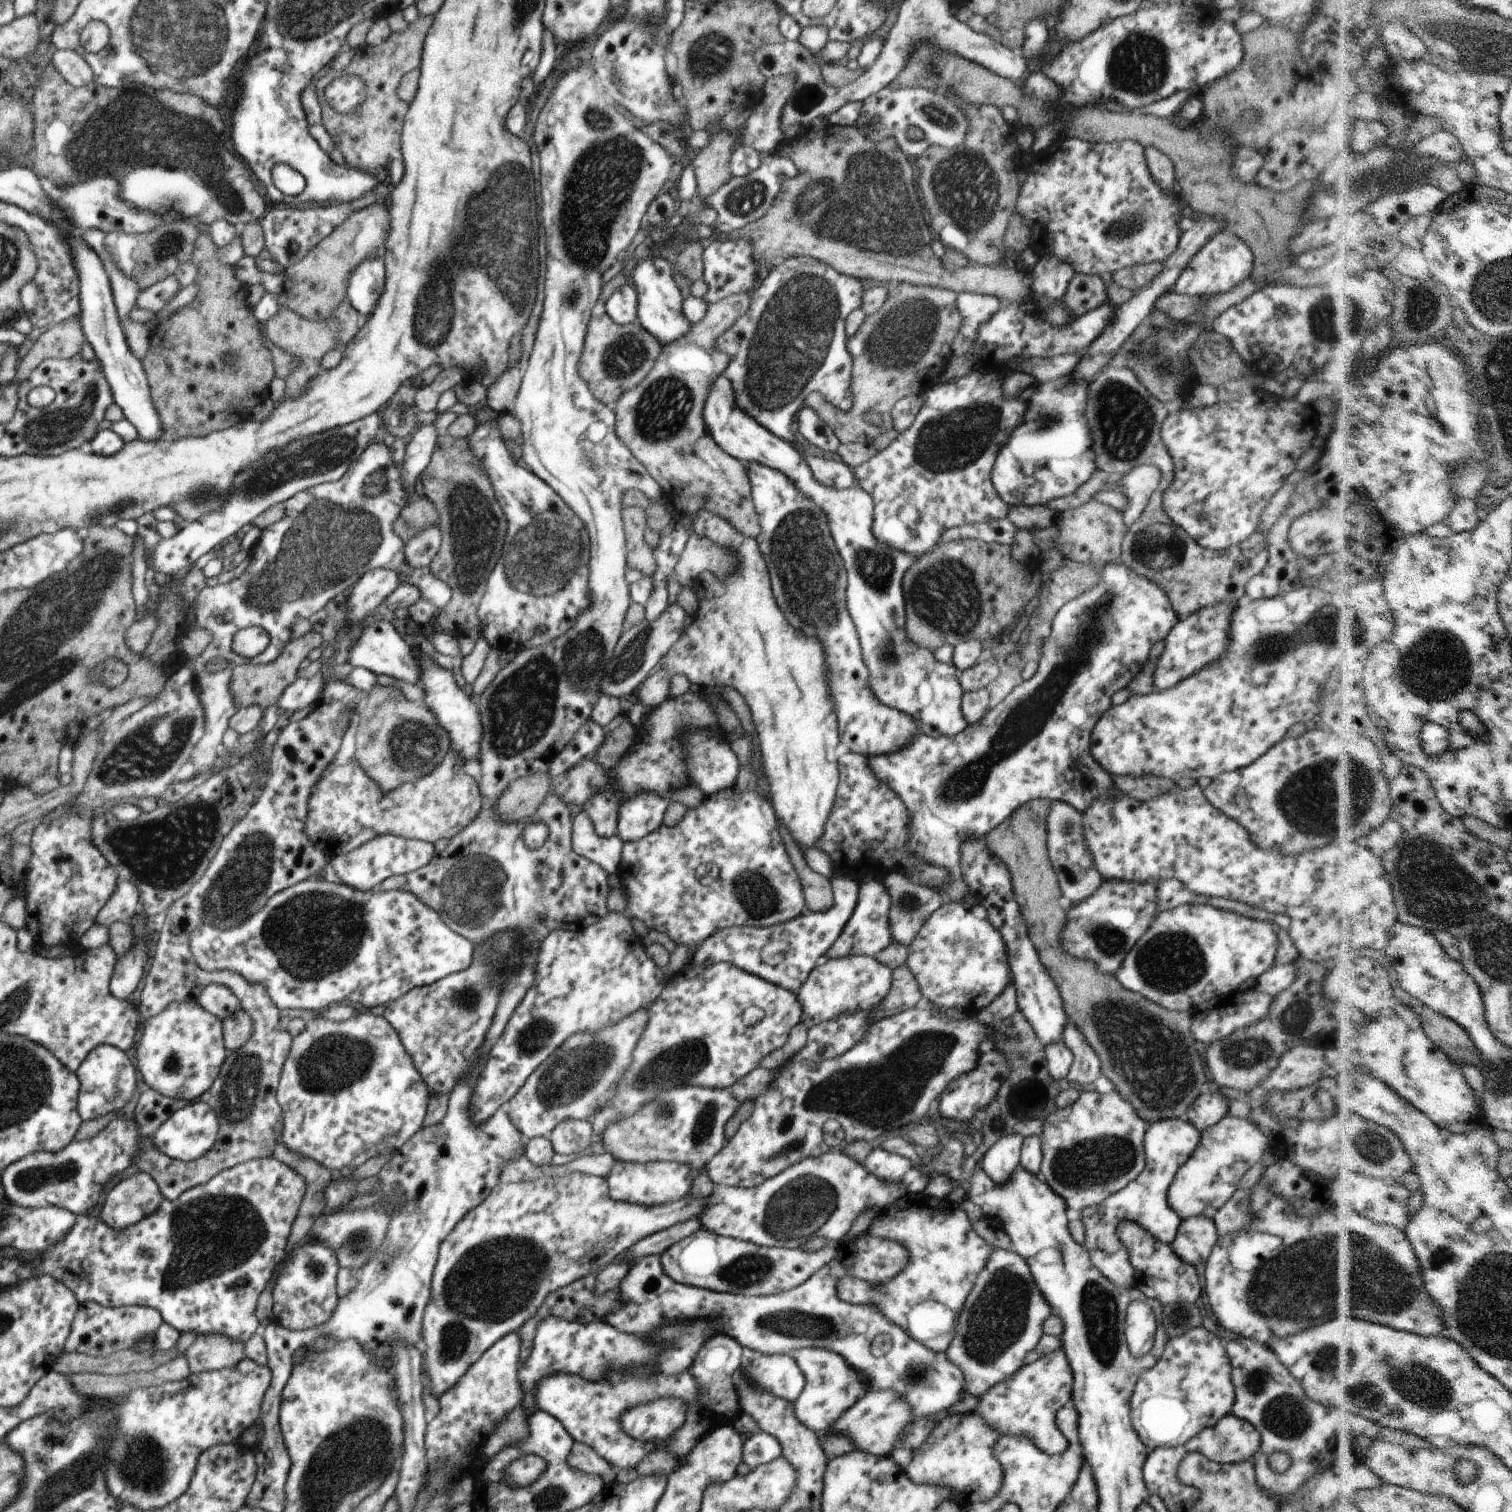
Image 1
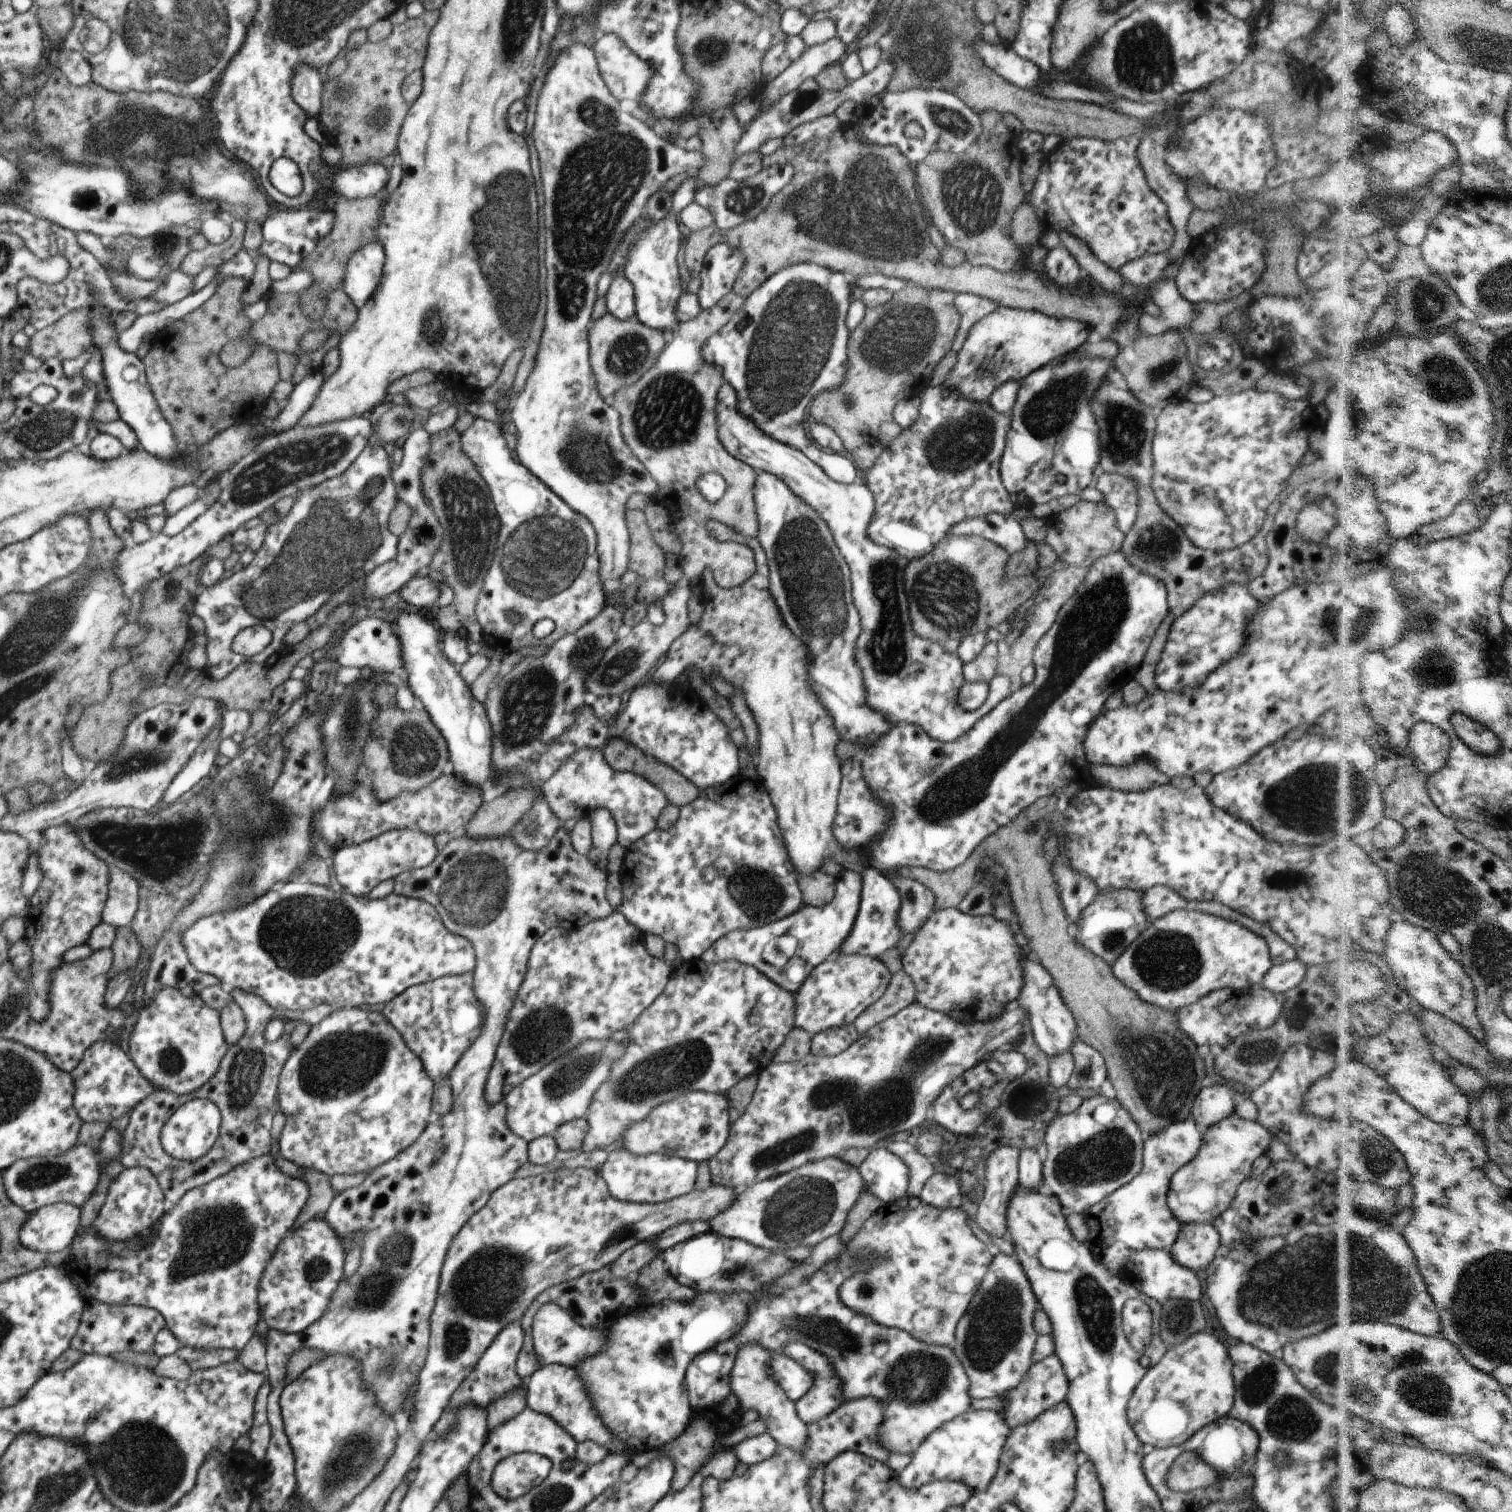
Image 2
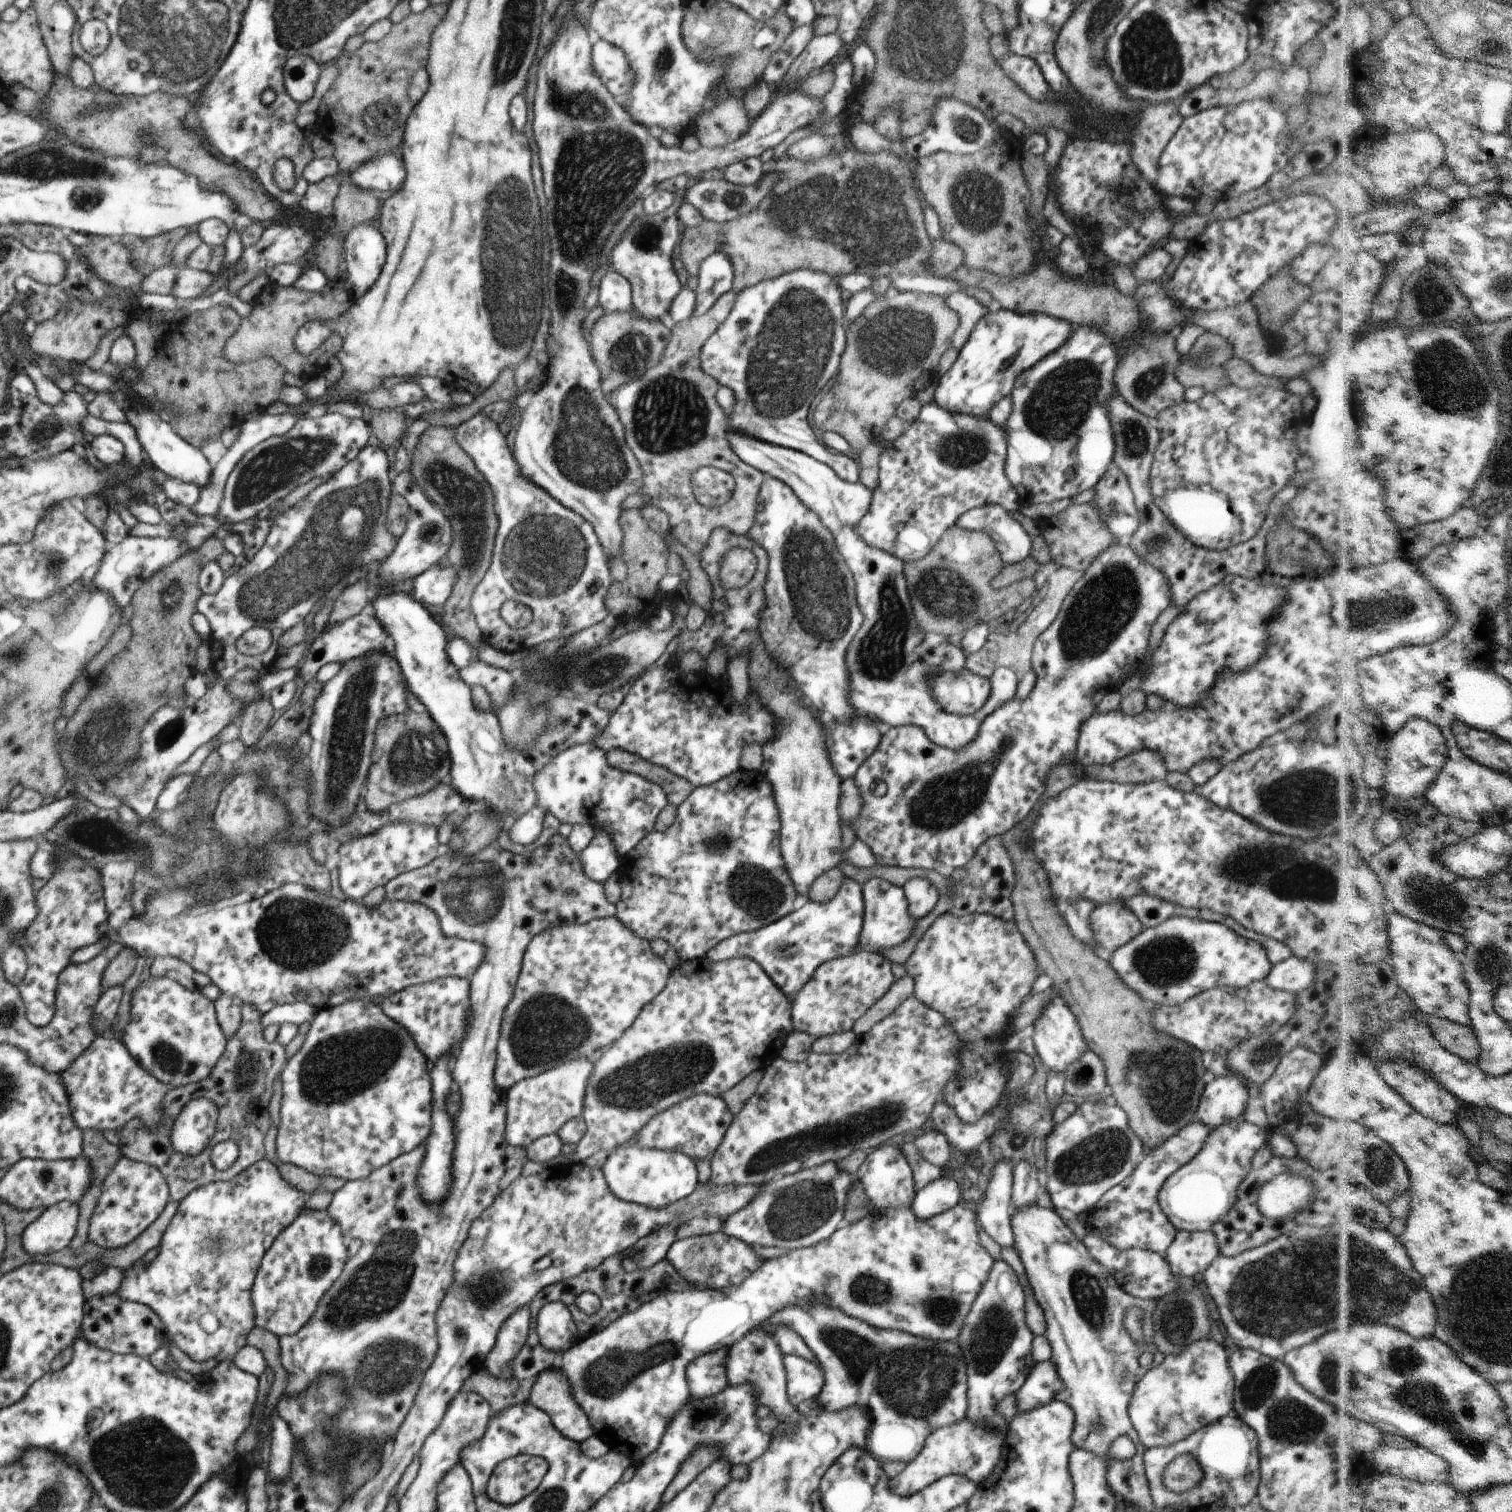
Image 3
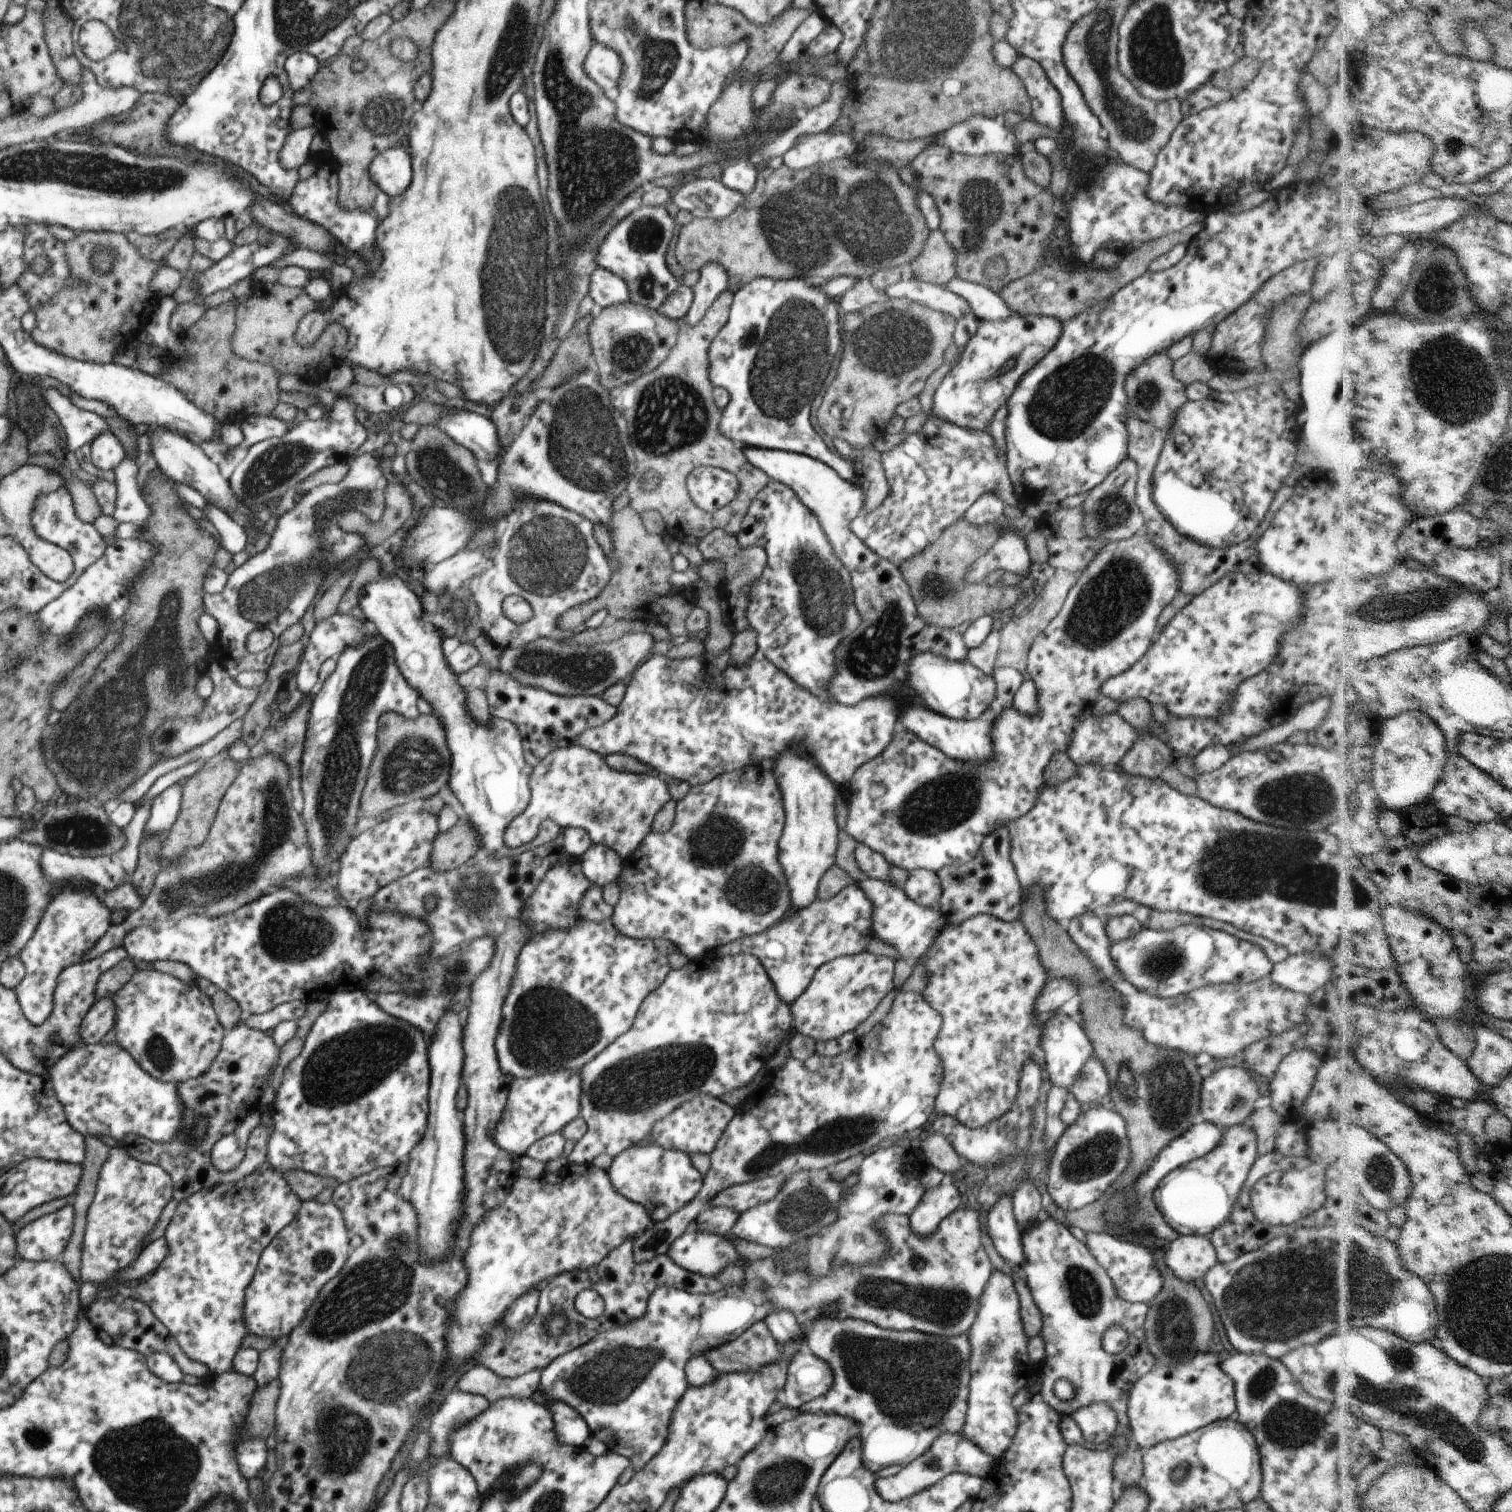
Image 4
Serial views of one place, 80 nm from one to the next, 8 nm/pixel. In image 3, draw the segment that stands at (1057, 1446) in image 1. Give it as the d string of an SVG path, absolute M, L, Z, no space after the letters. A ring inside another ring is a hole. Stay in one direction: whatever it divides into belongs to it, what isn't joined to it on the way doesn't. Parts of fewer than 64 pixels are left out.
M1049 1359L1035 1362L1024 1383L1014 1394L1016 1414L1053 1402L1054 1397L1063 1390L1063 1387L1064 1384Z

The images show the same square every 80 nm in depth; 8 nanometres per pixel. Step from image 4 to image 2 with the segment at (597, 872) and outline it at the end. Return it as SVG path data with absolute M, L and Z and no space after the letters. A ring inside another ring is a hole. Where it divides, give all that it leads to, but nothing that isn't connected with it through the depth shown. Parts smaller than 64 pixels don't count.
M597 807L588 812L592 848L586 855L588 860L605 872L609 863L610 848L616 843L616 825L605 807Z

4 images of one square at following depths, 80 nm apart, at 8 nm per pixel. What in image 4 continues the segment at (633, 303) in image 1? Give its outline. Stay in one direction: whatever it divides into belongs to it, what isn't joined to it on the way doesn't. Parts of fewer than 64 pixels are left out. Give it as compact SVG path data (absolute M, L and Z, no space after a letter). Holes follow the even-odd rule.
M603 267L595 269L589 275L588 295L602 309L631 303L627 283Z

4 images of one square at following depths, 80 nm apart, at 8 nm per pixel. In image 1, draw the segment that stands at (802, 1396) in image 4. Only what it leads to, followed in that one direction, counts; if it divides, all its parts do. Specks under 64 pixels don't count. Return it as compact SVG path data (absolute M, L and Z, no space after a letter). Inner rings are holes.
M790 1354L751 1356L742 1368L747 1384L753 1390L767 1392L787 1402L793 1403L805 1385L805 1376Z

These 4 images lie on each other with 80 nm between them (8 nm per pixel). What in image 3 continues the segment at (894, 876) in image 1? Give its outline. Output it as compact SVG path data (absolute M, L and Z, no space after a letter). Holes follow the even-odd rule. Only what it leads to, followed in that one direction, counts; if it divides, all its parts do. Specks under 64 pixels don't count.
M920 878L906 880L901 886L908 904L908 915L917 921L936 905L937 891L927 881Z

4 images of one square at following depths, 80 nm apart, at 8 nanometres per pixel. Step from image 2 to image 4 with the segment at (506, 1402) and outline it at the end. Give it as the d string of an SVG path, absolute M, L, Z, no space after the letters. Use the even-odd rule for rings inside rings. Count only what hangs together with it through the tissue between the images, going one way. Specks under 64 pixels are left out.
M475 1365L457 1381L456 1390L486 1397L489 1401L507 1397L532 1398L538 1390L540 1370L530 1370L515 1378L500 1377L485 1365Z

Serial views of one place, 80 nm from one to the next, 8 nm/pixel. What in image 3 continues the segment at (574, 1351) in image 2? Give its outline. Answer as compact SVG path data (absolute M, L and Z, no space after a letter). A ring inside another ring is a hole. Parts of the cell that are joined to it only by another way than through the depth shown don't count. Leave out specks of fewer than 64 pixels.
M562 1302L544 1304L538 1310L535 1322L535 1332L539 1344L545 1350L557 1353L556 1357L561 1356L580 1340L576 1336L578 1332L574 1319Z

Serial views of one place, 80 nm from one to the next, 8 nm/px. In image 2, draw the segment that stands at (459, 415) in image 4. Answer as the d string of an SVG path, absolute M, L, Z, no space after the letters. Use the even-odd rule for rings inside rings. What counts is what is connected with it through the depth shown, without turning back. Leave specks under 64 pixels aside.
M475 417L473 423L459 436L463 452L476 466L477 472L488 486L500 522L494 557L486 572L474 615L480 624L483 644L491 650L504 653L525 651L525 648L532 646L548 647L561 637L574 633L584 622L600 613L604 605L604 593L598 582L594 528L585 517L571 510L548 486L535 478L516 458L511 458L502 433L503 428L499 422ZM507 614L519 616L519 622L510 622ZM542 618L549 618L554 626L546 637L537 639L530 629Z

